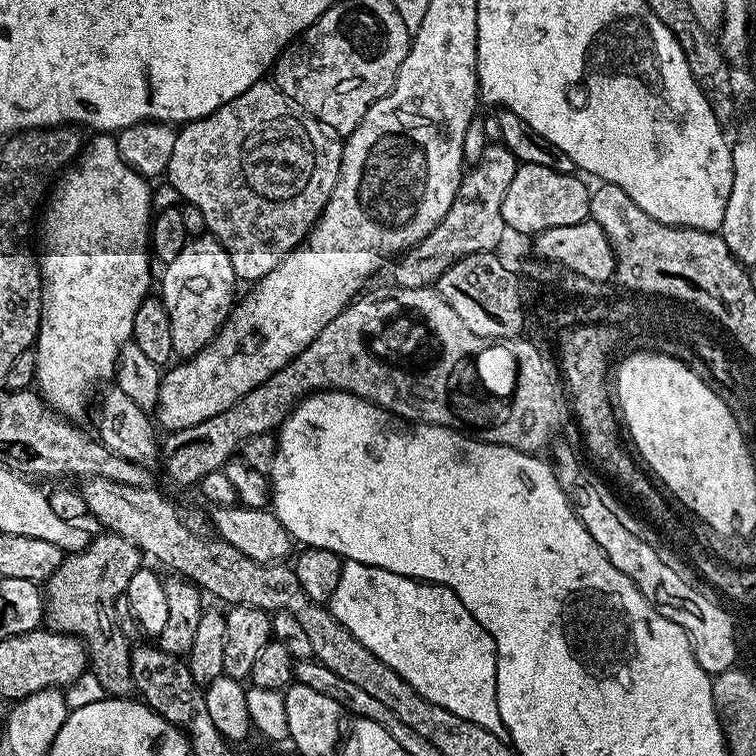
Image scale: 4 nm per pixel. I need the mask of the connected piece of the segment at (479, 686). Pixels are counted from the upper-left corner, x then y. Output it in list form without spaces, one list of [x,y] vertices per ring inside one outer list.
[[[350,560],[342,566],[342,578],[338,578],[338,590],[334,590],[330,607],[338,622],[342,622],[342,626],[346,626],[346,630],[350,630],[350,634],[354,634],[354,638],[370,650],[370,654],[386,662],[386,666],[410,682],[418,694],[450,710],[450,714],[466,718],[466,722],[474,722],[497,734],[504,732],[496,697],[494,638],[476,621],[474,614],[462,606],[462,598],[458,598],[454,590],[445,584],[428,584],[425,580],[406,578],[378,566],[366,566]]]

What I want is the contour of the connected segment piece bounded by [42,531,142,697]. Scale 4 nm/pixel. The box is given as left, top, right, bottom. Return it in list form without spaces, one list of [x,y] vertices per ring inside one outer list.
[[[116,532],[93,535],[89,545],[80,552],[69,552],[61,565],[43,585],[43,623],[55,632],[76,636],[83,641],[91,675],[102,682],[109,697],[127,697],[133,691],[130,658],[132,648],[120,633],[120,624],[112,613],[112,603],[123,597],[130,578],[142,567],[142,553],[134,542]]]

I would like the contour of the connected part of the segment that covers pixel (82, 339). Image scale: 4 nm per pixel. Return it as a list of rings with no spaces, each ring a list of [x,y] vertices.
[[[96,134],[91,138],[89,144],[87,141],[81,147],[71,167],[55,181],[47,197],[44,253],[38,256],[40,329],[34,345],[34,388],[53,412],[65,418],[82,415],[88,408],[92,391],[99,384],[107,385],[113,379],[120,350],[132,339],[134,314],[138,314],[142,302],[149,299],[151,292],[148,291],[154,288],[154,260],[150,255],[150,221],[154,207],[149,181],[138,175],[124,161],[122,154],[118,154],[115,135]]]

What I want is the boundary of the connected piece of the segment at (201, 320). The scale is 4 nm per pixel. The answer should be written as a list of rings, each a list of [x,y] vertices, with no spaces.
[[[196,234],[182,246],[178,258],[174,262],[163,265],[164,277],[158,280],[158,299],[164,303],[166,318],[170,318],[170,339],[173,340],[172,352],[179,359],[191,359],[202,351],[213,337],[219,332],[224,321],[228,319],[228,313],[232,311],[238,300],[236,287],[238,281],[234,274],[234,266],[230,266],[230,254],[211,234]]]

